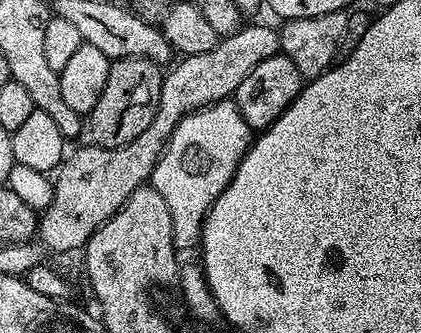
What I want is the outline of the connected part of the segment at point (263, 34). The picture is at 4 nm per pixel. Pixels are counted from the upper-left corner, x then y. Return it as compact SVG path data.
M246 24L233 34L220 38L217 46L210 51L184 56L177 67L172 66L170 68L172 71L168 70L164 74L161 101L157 105L157 113L153 113L153 121L149 121L149 129L145 129L145 133L140 133L138 137L133 137L133 141L120 147L94 145L79 147L72 155L70 152L59 164L57 174L53 179L51 204L42 212L37 223L38 238L43 238L44 245L51 251L78 252L89 236L105 221L109 221L109 217L113 217L113 213L117 213L121 209L121 205L125 205L125 201L129 201L129 197L137 188L144 186L150 180L161 153L167 147L173 129L190 111L198 111L199 108L207 107L210 103L220 103L223 99L232 98L235 90L241 85L241 81L245 81L245 77L249 77L249 73L261 61L265 61L279 52L279 33L274 26L271 28L267 25L247 26Z

